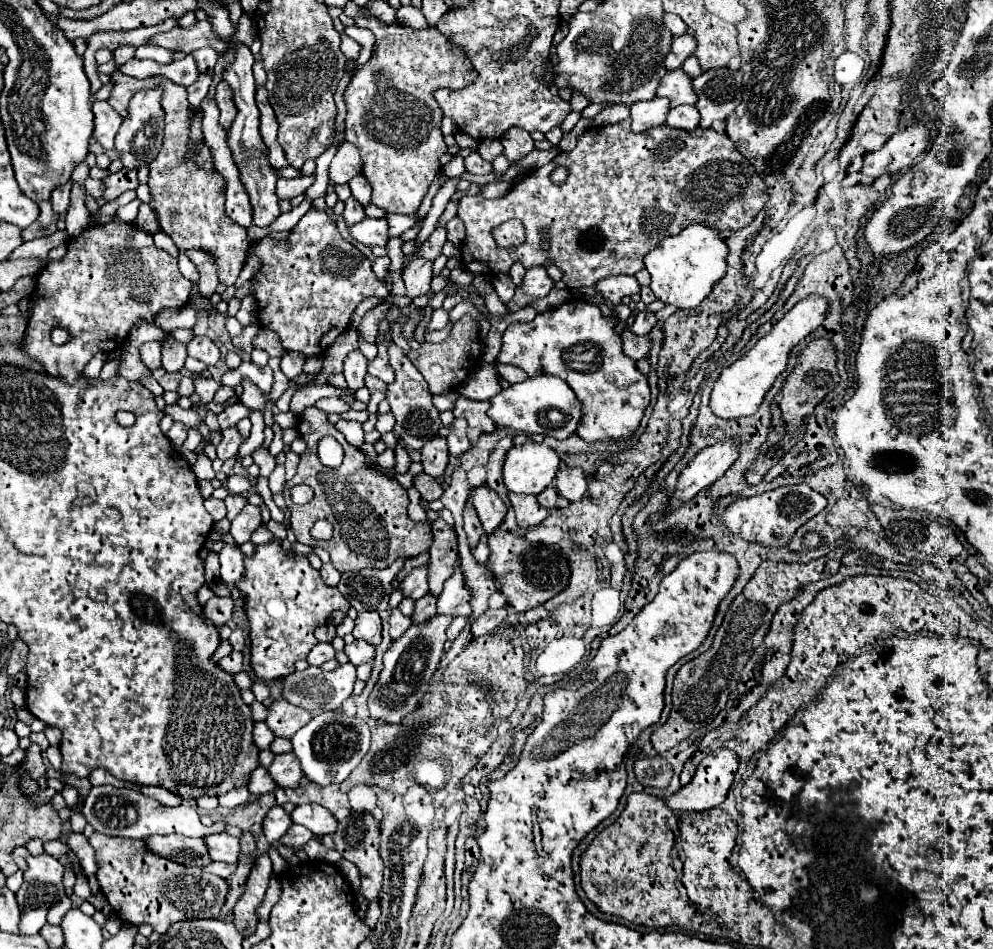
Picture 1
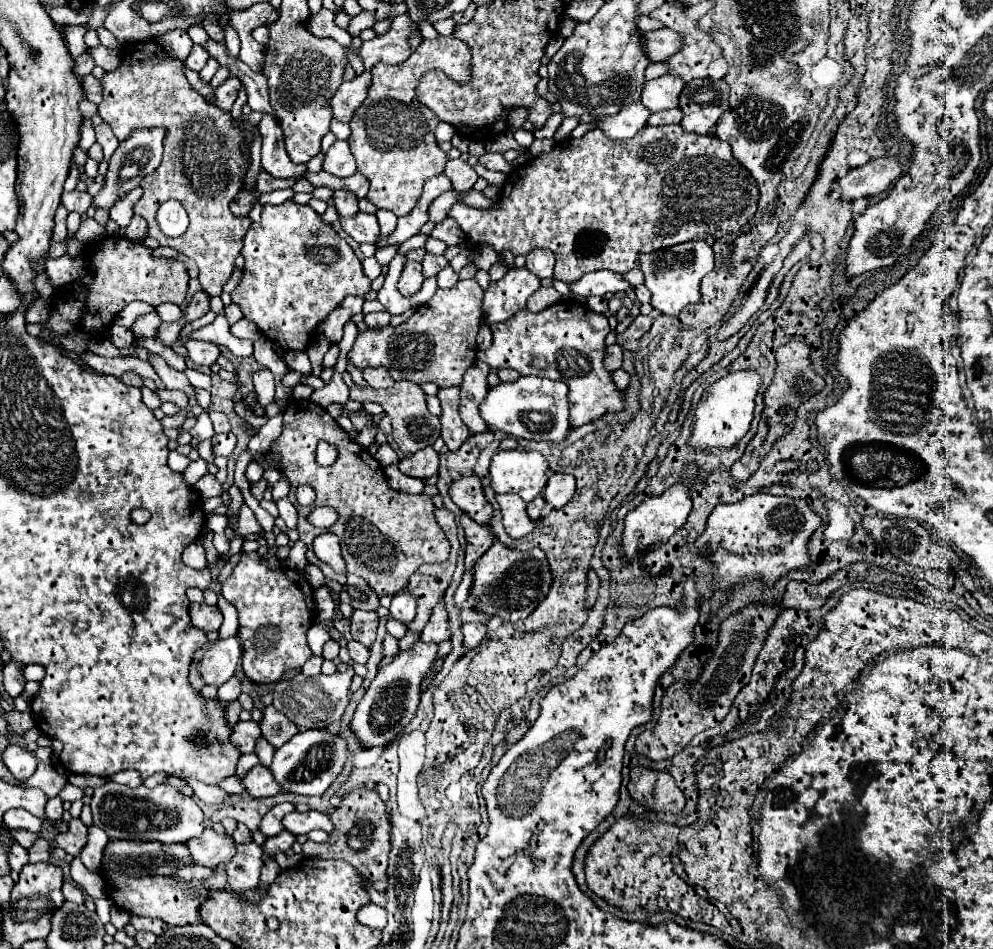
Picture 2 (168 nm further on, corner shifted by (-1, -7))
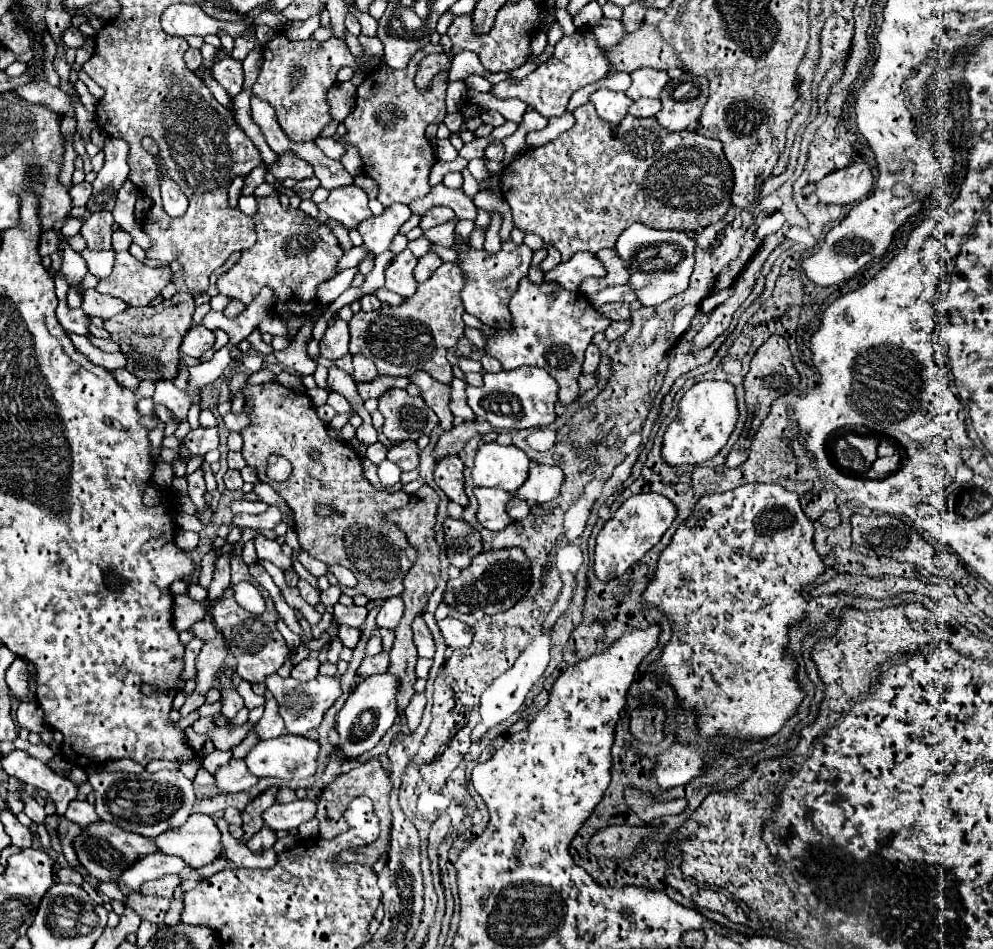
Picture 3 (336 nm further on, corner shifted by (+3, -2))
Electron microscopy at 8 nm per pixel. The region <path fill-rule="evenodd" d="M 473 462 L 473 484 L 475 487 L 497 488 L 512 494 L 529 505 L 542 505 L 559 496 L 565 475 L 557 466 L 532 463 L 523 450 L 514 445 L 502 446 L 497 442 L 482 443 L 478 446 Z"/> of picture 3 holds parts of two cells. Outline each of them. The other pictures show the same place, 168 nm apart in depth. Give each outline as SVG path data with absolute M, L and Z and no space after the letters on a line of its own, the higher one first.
M495 441L478 448L471 470L475 487L497 488L513 496L527 480L531 463L527 454L514 445L502 446Z
M530 463L527 480L516 489L514 498L529 505L542 505L559 496L565 475L557 466Z

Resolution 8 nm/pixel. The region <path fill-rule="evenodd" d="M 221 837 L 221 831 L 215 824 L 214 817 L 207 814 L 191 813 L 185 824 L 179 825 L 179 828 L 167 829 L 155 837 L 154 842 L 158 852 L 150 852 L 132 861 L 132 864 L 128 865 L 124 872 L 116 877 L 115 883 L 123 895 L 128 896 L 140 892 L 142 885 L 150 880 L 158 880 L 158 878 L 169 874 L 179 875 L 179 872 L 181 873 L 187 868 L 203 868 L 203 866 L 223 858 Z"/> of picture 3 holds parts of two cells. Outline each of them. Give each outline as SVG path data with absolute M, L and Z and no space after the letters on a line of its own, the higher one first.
M191 813L185 824L161 832L154 842L158 852L179 857L188 869L200 869L223 858L221 837L214 817Z
M150 852L132 861L132 864L116 877L115 883L123 895L128 896L140 892L142 885L150 880L158 880L169 874L179 875L184 869L187 869L186 864L179 857L163 852Z

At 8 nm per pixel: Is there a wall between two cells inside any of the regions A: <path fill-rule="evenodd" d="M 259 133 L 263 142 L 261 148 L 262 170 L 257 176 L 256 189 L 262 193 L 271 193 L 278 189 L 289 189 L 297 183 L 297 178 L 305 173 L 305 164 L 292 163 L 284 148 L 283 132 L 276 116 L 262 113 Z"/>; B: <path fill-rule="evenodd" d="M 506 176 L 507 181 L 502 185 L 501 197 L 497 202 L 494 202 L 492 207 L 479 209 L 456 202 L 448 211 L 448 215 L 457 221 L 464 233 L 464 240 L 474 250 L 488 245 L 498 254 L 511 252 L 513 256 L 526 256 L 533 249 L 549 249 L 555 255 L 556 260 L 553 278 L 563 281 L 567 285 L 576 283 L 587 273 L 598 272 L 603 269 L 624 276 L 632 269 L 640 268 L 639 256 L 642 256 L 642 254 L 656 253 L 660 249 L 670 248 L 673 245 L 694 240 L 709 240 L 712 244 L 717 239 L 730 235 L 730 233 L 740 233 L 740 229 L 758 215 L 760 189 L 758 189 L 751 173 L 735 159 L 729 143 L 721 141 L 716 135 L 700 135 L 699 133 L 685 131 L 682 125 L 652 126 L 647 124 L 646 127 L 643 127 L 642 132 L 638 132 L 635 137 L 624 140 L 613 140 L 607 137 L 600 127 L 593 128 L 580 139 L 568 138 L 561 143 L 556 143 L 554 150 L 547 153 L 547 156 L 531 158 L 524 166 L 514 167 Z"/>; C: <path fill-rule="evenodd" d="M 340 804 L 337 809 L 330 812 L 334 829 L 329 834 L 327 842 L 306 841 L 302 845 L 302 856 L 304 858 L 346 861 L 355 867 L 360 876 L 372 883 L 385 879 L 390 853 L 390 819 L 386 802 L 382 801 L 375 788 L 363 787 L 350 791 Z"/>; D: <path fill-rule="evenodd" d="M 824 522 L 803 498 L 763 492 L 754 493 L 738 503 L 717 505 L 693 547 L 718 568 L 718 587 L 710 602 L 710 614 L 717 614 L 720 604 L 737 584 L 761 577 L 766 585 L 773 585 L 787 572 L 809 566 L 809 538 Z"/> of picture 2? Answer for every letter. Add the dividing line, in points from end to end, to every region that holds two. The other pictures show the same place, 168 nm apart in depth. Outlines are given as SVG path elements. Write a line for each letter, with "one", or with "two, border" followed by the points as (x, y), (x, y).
A: two, border (262, 170), (276, 177), (294, 176), (296, 178)
B: one
C: one
D: one

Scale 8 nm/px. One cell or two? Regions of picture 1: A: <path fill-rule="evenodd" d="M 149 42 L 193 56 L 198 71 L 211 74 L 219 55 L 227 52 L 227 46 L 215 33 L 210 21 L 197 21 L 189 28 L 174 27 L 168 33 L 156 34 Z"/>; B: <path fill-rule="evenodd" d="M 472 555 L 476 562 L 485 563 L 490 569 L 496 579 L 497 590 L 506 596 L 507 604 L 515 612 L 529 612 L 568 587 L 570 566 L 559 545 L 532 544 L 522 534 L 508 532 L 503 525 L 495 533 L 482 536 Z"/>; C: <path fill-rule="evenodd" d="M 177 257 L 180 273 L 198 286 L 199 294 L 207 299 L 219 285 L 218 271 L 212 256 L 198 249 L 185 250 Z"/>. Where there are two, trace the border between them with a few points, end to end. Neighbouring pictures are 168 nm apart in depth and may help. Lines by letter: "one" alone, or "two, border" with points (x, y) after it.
A: two, border (190, 54), (195, 49), (204, 46), (212, 48), (219, 54)
B: two, border (487, 535), (486, 541), (489, 553), (487, 560), (484, 562)
C: two, border (182, 253), (193, 263), (198, 272), (197, 284)

